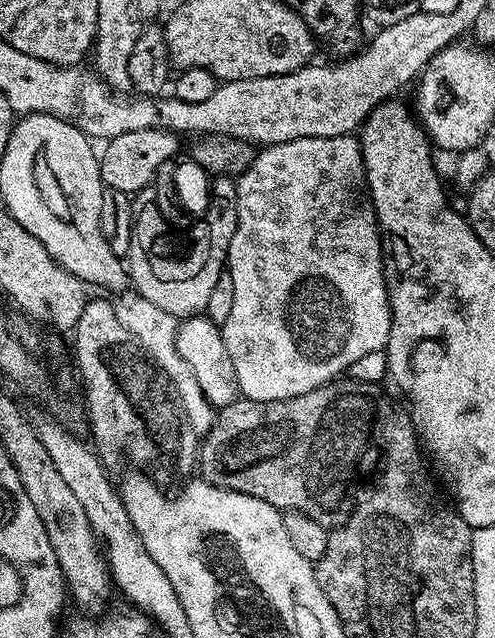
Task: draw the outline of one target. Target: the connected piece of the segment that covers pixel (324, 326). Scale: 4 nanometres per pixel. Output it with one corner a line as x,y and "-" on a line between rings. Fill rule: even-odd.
353,134
335,138
299,138
262,147
249,169
236,181
236,186
237,225
229,243
227,257
227,270
231,274
235,294
231,297
231,314
227,314
227,318
219,327
223,346
227,346
227,354
231,354
231,362
235,366
238,393
244,399
259,402
295,398
299,394
307,394
307,390
332,384
342,374
348,373
353,362
371,351
384,349
393,323
381,261
381,229
377,227
373,200
369,196
369,186
365,183
365,163
360,139

